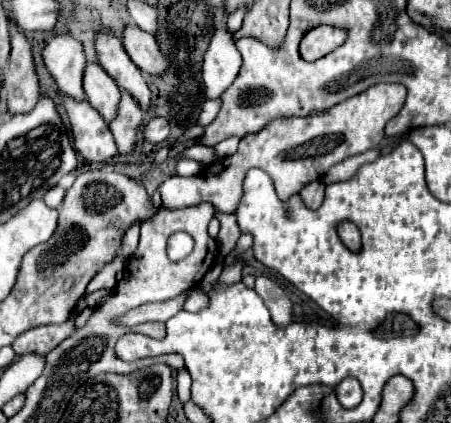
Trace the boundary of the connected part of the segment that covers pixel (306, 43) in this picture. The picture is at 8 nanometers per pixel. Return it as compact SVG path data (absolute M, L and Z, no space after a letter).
M315 27L311 29L303 41L301 41L301 57L307 61L315 61L327 53L331 53L335 47L339 47L345 41L345 31L343 29L335 29L335 27Z

